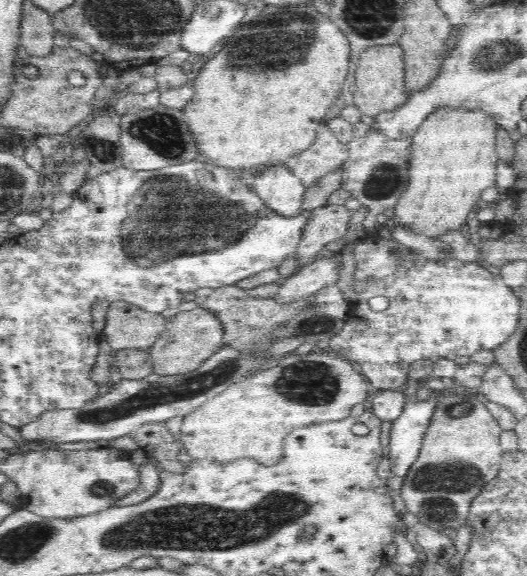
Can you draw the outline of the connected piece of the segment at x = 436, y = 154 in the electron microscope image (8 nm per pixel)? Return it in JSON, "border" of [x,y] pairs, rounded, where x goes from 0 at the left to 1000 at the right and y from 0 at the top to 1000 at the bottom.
{"border":[[[829,189],[787,226],[778,257],[776,314],[750,361],[750,384],[787,406],[803,406],[825,415],[850,401],[871,399],[888,382],[913,333],[941,321],[943,283],[941,231],[947,217],[939,207],[917,193],[880,193],[879,189]]]}

